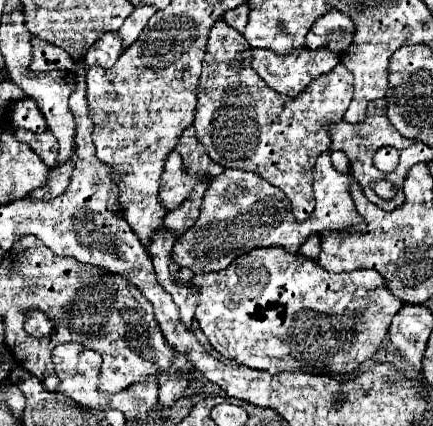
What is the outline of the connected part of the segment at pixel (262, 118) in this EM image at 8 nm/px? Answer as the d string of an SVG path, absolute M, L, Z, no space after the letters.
M221 19L217 21L217 25L211 29L211 35L209 35L197 97L199 101L197 101L193 127L197 131L199 143L205 145L209 157L227 169L233 167L233 169L257 173L259 177L269 181L273 187L279 187L287 195L297 221L309 219L315 207L313 187L311 187L313 165L315 165L315 159L331 145L327 125L341 121L349 107L349 101L353 97L351 71L343 63L339 63L331 73L315 79L297 99L289 99L287 95L281 95L271 87L267 87L267 83L253 71L251 45L245 41L245 37L239 31L235 31Z

